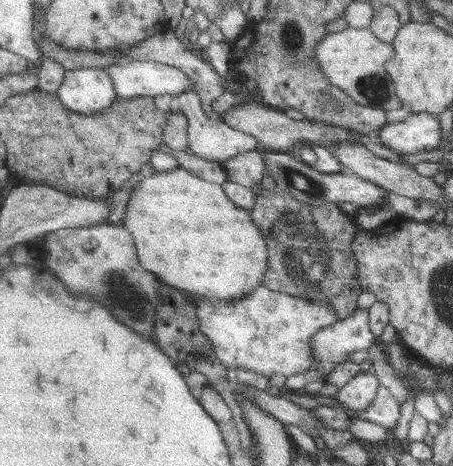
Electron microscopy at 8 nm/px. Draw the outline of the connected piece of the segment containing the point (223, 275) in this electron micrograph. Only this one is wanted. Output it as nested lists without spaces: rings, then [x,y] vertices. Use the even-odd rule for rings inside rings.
[[[177,168],[146,176],[136,183],[130,195],[124,226],[134,236],[142,265],[160,281],[193,296],[222,301],[242,299],[263,285],[266,271],[269,270],[270,251],[262,233],[264,229],[254,222],[251,210],[238,207],[226,194],[223,184],[205,181],[201,174]]]

